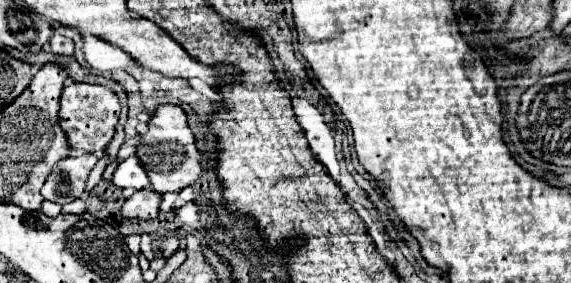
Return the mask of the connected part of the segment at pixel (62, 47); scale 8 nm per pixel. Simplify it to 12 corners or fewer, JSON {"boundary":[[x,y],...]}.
{"boundary":[[54,34],[50,50],[54,54],[72,56],[74,42]]}

